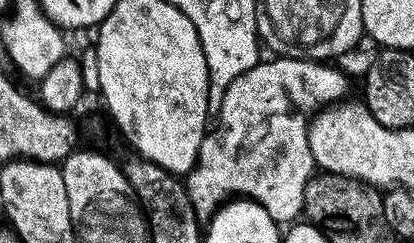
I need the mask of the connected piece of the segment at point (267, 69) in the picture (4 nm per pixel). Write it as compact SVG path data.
M282 55L274 61L262 59L258 61L255 67L251 67L251 71L247 71L243 75L239 75L239 79L235 79L235 83L231 83L231 87L227 87L227 91L223 95L223 103L219 110L221 118L206 132L202 145L198 149L197 161L193 165L193 169L184 178L185 189L189 193L190 201L194 205L197 216L201 219L212 218L217 212L219 206L230 199L248 199L250 201L258 201L271 215L271 219L278 223L293 223L302 216L305 208L305 189L309 186L309 178L314 176L315 166L313 164L313 156L311 155L311 147L309 146L309 123L311 118L318 111L340 102L346 96L345 93L349 89L349 81L337 69L332 69L332 64L322 63L317 59L306 59L303 57L290 57Z

